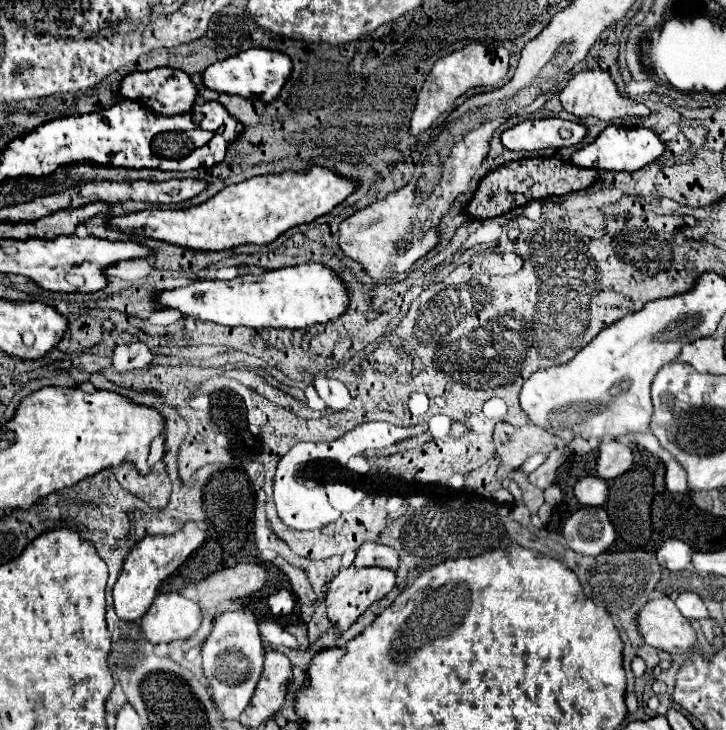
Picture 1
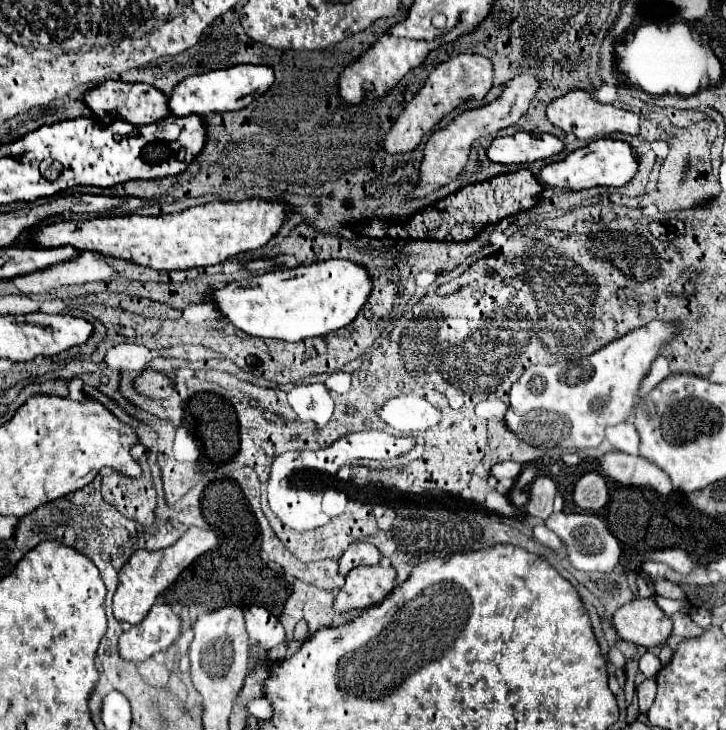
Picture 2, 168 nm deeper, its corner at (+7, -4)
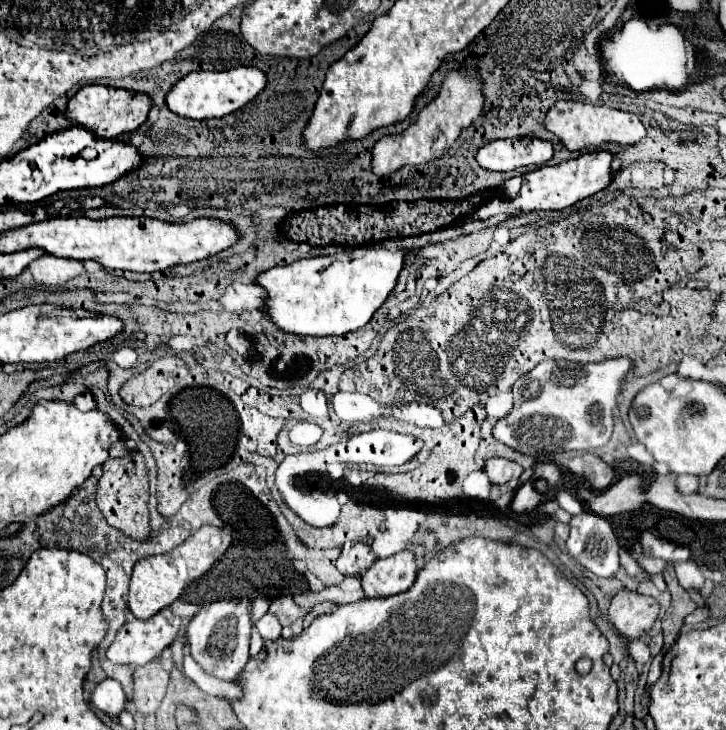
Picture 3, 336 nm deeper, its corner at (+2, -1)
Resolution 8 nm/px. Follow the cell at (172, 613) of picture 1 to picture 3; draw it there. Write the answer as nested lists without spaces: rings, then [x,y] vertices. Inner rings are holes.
[[[164,608],[160,610],[158,614],[154,614],[154,618],[148,618],[148,620],[130,620],[126,622],[118,632],[116,632],[116,638],[114,642],[108,646],[106,650],[106,658],[112,662],[112,664],[148,664],[152,662],[164,648],[168,648],[176,634],[180,630],[180,618],[172,614],[170,608]]]

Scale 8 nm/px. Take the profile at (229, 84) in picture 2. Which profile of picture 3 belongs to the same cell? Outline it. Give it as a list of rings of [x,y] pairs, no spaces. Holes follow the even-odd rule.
[[[234,68],[226,72],[190,72],[178,84],[168,92],[166,106],[184,118],[204,120],[204,118],[222,118],[238,108],[242,108],[246,102],[250,102],[258,92],[262,92],[266,86],[264,72],[258,72],[258,68]]]

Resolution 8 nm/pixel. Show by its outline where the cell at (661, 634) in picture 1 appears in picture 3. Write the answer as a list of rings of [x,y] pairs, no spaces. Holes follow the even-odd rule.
[[[622,588],[610,600],[608,620],[628,640],[644,638],[656,618],[658,602],[650,596]]]

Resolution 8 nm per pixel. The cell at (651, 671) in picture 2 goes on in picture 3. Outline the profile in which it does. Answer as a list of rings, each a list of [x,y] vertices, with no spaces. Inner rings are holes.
[[[632,640],[632,642],[628,642],[628,654],[638,664],[646,664],[650,660],[650,648],[648,648],[648,644],[644,640]]]

